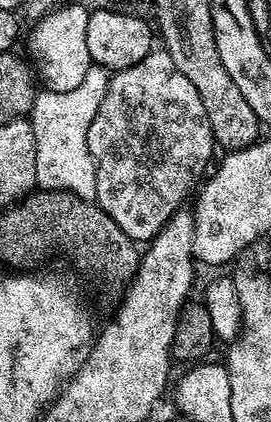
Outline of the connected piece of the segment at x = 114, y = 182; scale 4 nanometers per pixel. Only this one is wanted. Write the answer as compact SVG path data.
M162 47L152 48L141 63L118 70L108 80L105 99L101 99L101 107L97 107L93 123L89 123L87 138L97 175L94 200L106 211L109 219L113 219L113 223L117 223L117 227L121 227L121 231L136 243L150 242L158 235L163 224L184 204L187 188L206 167L211 152L217 149L201 95L197 95L193 83L177 71L177 63L173 63Z

